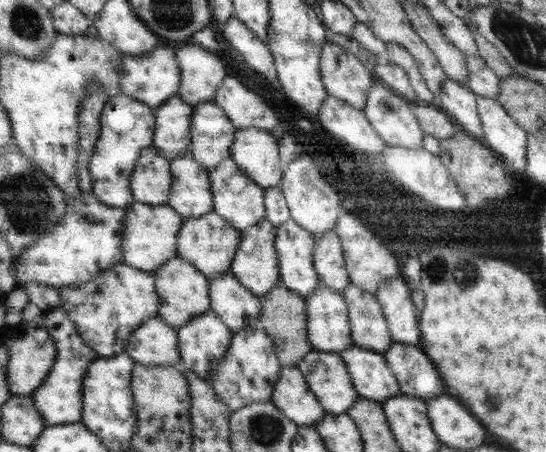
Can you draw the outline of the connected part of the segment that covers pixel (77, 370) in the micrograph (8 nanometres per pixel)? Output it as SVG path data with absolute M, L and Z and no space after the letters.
M56 307L44 312L41 319L43 328L47 330L47 334L53 339L55 345L55 363L41 386L38 386L31 396L35 408L39 411L45 427L80 422L83 377L86 375L89 363L98 356L86 342L82 342L73 322L65 316L63 308Z

